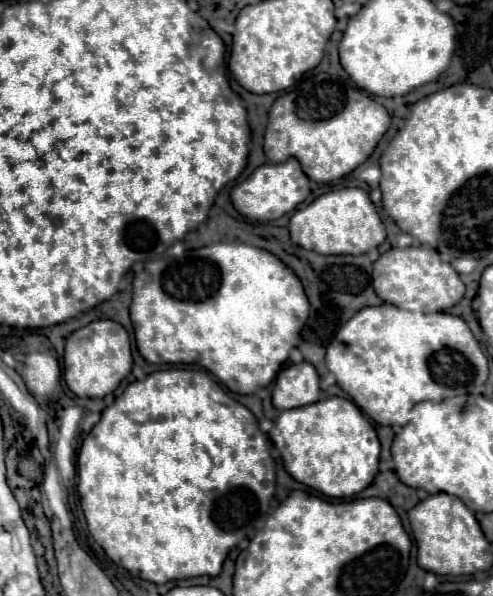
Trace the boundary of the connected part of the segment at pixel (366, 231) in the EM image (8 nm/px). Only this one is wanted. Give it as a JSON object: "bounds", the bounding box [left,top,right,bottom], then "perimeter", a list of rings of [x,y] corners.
{"bounds":[288,188,386,254],"perimeter":[[[342,188],[318,196],[292,214],[288,230],[294,244],[316,254],[366,254],[386,238],[386,228],[368,198],[368,192],[360,188]]]}

